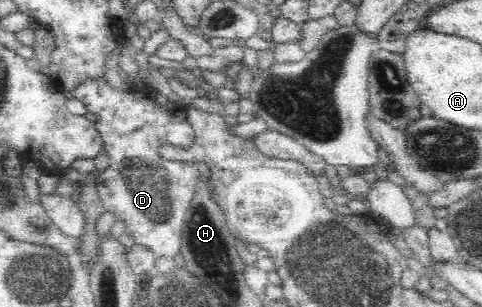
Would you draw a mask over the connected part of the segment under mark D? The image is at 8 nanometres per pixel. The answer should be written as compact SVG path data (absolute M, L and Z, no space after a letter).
M103 77L83 82L71 91L71 96L83 101L87 105L87 110L96 114L95 126L110 158L108 167L103 171L97 171L98 196L104 209L111 212L116 220L121 220L125 224L124 232L133 239L134 244L149 250L155 260L175 260L175 256L179 256L180 252L184 214L193 198L195 183L200 176L195 164L165 160L158 153L158 148L167 144L177 148L189 148L193 144L195 133L186 121L184 106L170 101L154 88L115 90Z

